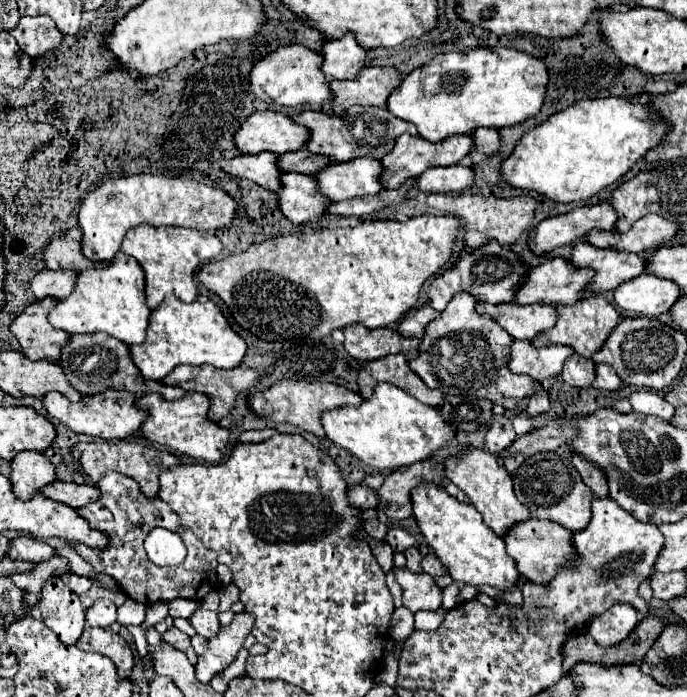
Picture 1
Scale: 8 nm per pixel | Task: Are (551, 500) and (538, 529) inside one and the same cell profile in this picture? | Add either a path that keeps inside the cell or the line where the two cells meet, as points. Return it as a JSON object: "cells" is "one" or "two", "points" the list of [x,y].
{"cells":"two","points":[[531,517],[538,520],[549,520],[558,523],[560,524],[560,526],[564,526],[564,528],[568,528],[568,530],[571,530],[574,533]]}

